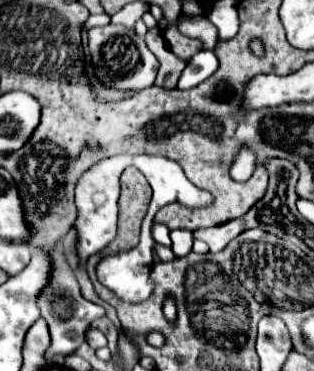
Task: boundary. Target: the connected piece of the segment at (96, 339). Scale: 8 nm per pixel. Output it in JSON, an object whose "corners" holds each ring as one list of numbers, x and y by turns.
{"corners":[[90,329,90,331,86,333,86,341,88,341,88,345,90,345,92,349,106,347,106,337,104,337,104,333,100,333,98,329]]}

